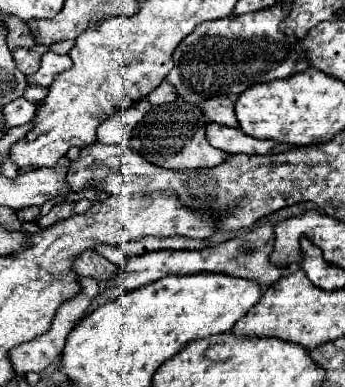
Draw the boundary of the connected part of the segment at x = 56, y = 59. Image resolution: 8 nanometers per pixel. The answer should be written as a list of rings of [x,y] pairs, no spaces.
[[[45,52],[45,56],[41,58],[41,68],[27,76],[29,84],[39,84],[39,86],[49,86],[57,74],[65,72],[71,68],[71,58],[69,54],[55,54],[55,52]]]

